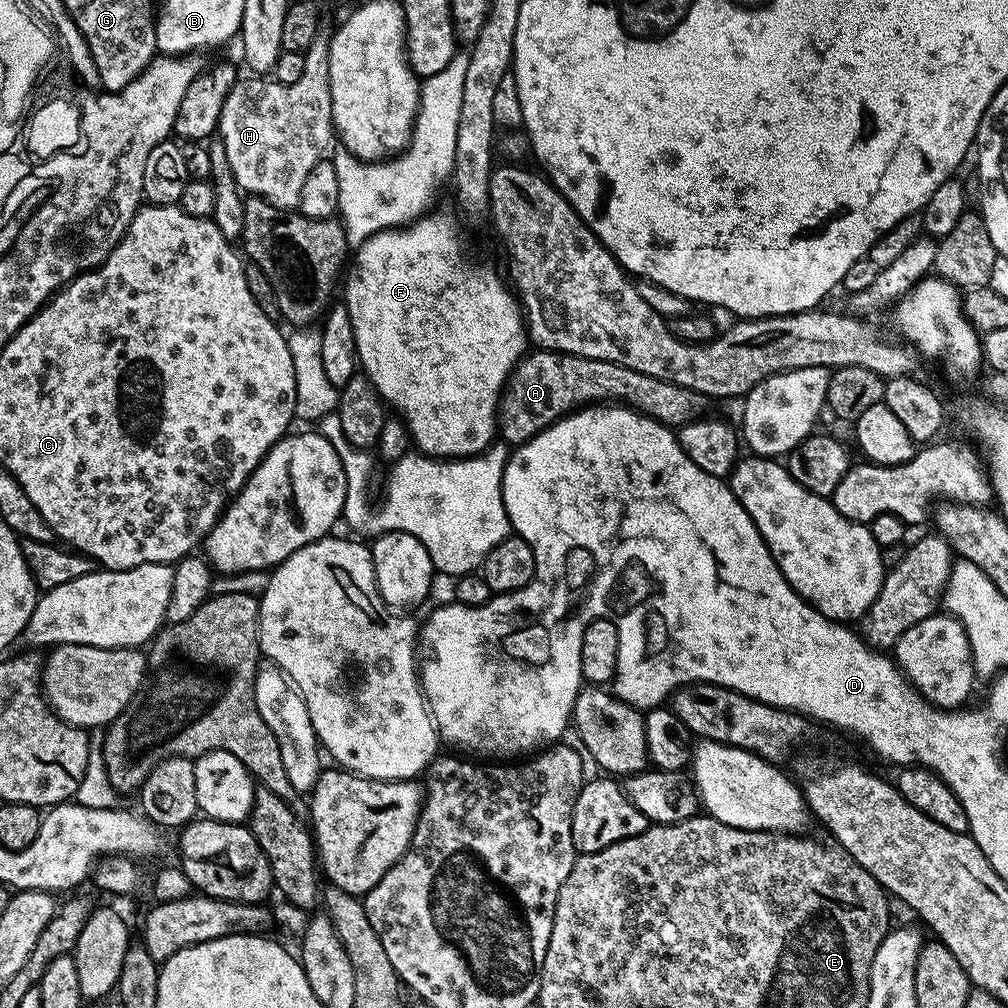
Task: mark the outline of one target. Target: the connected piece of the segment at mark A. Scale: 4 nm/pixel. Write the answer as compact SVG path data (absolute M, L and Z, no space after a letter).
M532 350L517 364L500 398L498 436L509 446L519 446L568 413L605 402L619 402L669 426L683 426L705 415L706 398L700 392L662 378L650 378L650 374L642 374L614 362Z

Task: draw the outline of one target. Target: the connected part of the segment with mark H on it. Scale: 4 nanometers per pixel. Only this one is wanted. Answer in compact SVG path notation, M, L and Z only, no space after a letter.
M316 35L314 42L304 53L304 69L298 82L280 84L275 78L240 78L230 94L226 94L226 102L222 104L218 139L222 146L226 146L226 162L230 162L237 188L249 197L270 202L278 210L299 209L302 185L306 183L310 170L314 170L314 166L325 159L326 153L334 144L328 42L327 35Z

